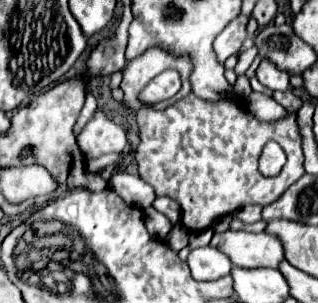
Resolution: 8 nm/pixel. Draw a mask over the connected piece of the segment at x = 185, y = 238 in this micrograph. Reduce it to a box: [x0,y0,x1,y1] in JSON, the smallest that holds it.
[167,224,189,252]

